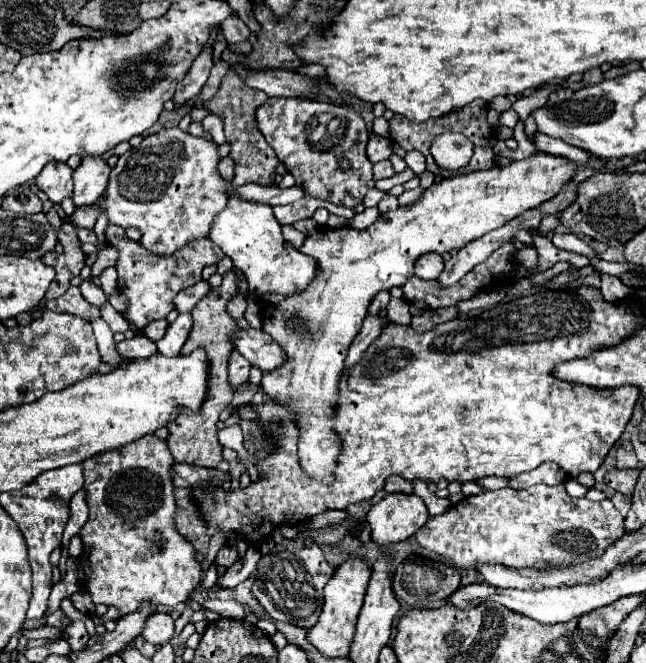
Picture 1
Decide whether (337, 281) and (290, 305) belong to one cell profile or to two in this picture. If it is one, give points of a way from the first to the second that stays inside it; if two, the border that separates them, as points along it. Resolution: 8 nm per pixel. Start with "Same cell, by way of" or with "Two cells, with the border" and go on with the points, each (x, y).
Same cell, by way of (325, 305), (304, 306)

